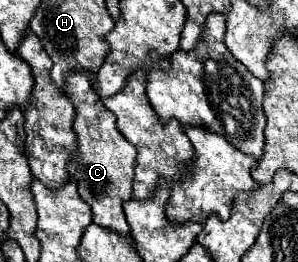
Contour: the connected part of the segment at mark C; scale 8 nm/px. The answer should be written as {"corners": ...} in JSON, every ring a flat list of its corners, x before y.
{"corners":[[69,70,65,74,65,94,75,106,73,132,77,136,77,152,69,160,69,176,77,182,79,196,91,206,93,222,99,226,109,226,119,234,129,236,129,226,123,212,123,202,131,198,133,168,135,168,135,148,117,130,115,114,107,110,101,98,93,90,95,74,87,70]]}

